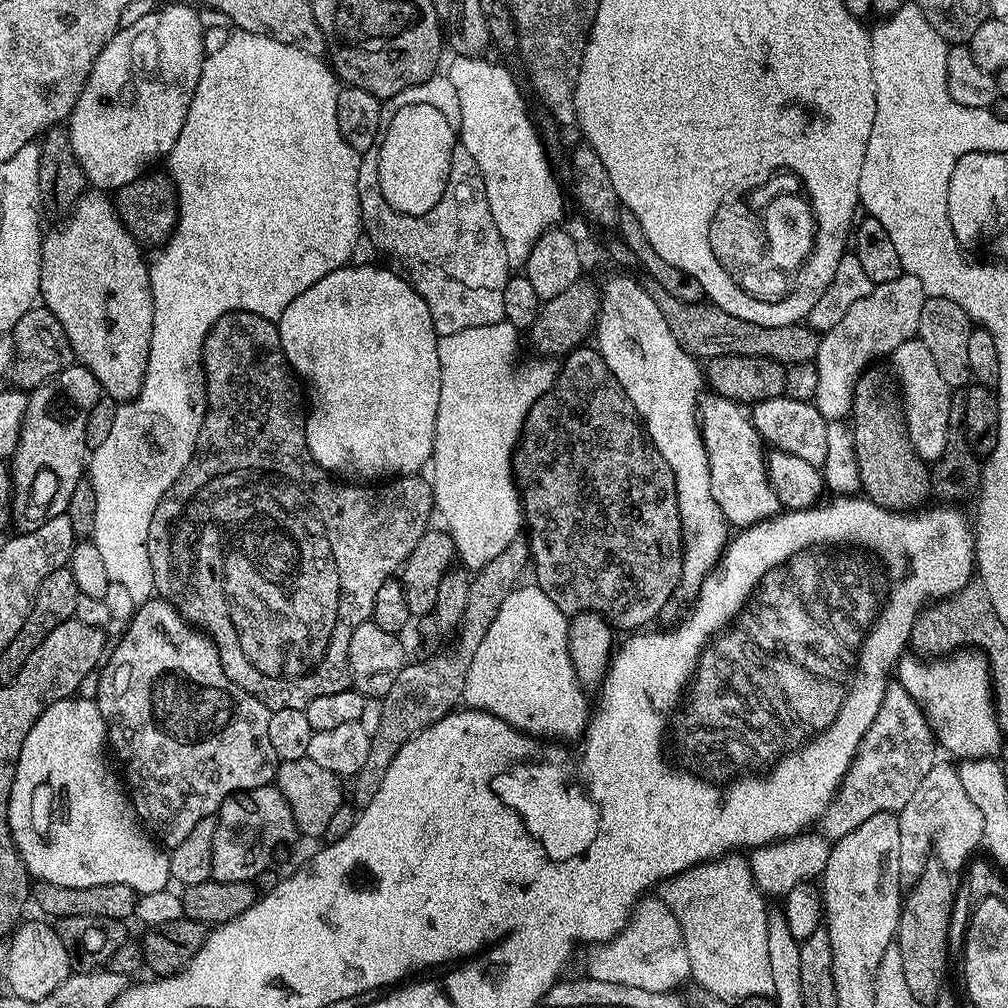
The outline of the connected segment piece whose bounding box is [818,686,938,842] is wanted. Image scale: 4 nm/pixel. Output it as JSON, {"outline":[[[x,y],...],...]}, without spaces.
{"outline":[[[889,687],[884,703],[886,706],[878,710],[875,722],[866,730],[847,774],[836,789],[836,797],[818,821],[819,835],[829,842],[842,839],[850,830],[862,826],[866,818],[874,818],[874,814],[899,813],[912,789],[938,762],[936,735],[910,694],[902,687]]]}

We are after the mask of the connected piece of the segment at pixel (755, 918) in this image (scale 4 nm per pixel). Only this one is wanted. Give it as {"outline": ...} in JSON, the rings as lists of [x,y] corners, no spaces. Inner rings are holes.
{"outline":[[[725,854],[709,860],[707,864],[698,864],[662,884],[663,902],[678,920],[682,938],[686,942],[691,979],[696,979],[704,987],[701,989],[705,993],[729,1002],[771,993],[778,983],[777,977],[772,977],[772,956],[768,953],[768,912],[764,909],[765,897],[753,881],[751,863],[745,857],[743,860],[736,855],[740,854]]]}

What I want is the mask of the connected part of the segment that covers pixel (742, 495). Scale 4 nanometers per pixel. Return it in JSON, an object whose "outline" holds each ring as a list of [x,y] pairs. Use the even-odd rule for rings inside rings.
{"outline":[[[716,398],[713,401],[702,408],[702,439],[708,450],[714,500],[733,529],[751,528],[753,524],[771,520],[782,508],[768,474],[765,445],[747,411],[741,410],[731,400]]]}

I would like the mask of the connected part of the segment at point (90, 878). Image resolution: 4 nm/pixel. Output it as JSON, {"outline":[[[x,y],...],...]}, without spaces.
{"outline":[[[69,698],[54,702],[54,706],[47,708],[38,718],[38,722],[34,722],[34,726],[30,726],[30,734],[26,734],[26,738],[22,742],[22,754],[18,758],[14,786],[10,790],[10,802],[8,803],[8,821],[16,849],[20,852],[22,862],[28,867],[29,877],[35,878],[37,881],[45,880],[54,886],[85,888],[86,886],[102,886],[103,884],[121,884],[122,886],[130,886],[137,894],[165,891],[170,884],[169,853],[142,827],[140,817],[136,814],[136,809],[125,785],[121,783],[118,776],[118,781],[116,781],[116,776],[112,773],[111,766],[108,765],[108,756],[110,760],[108,725],[104,723],[95,699],[80,699]]]}

